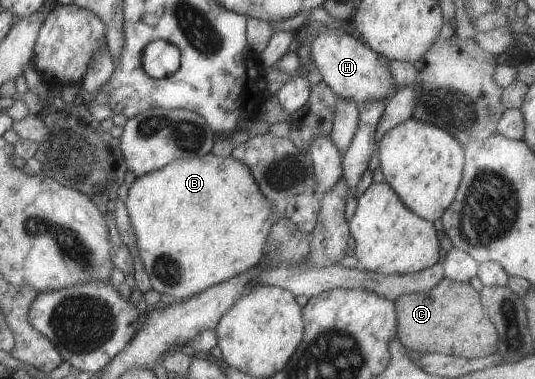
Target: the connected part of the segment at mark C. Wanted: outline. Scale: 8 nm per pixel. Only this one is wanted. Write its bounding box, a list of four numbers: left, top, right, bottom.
[394,277,497,359]

